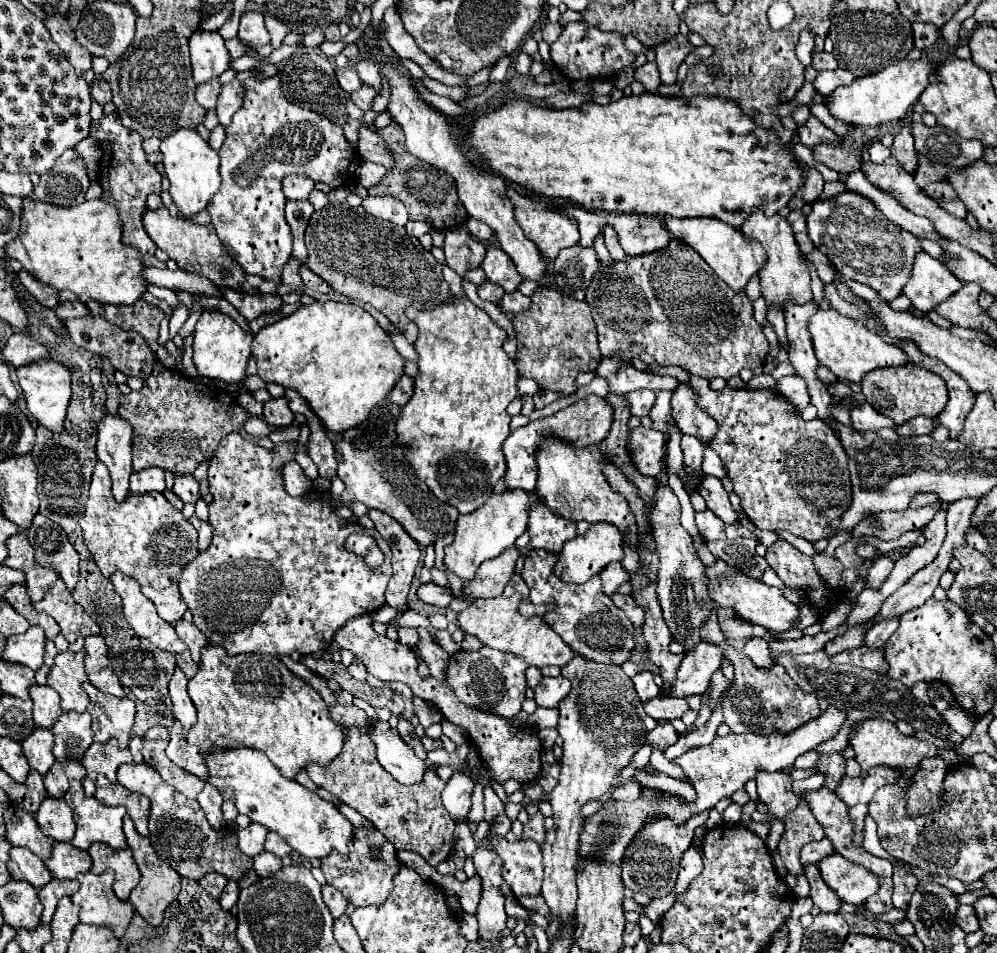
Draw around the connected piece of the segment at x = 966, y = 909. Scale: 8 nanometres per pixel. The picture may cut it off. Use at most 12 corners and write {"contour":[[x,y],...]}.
{"contour":[[958,906],[956,924],[968,934],[980,928],[972,906]]}

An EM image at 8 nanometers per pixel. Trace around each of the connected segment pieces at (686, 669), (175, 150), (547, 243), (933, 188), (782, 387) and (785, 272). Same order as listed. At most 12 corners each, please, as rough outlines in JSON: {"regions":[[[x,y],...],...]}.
{"regions":[[[700,642],[684,656],[672,696],[704,694],[720,668],[720,646]],[[194,130],[160,144],[170,196],[186,218],[220,188],[220,156]],[[508,188],[516,220],[546,258],[580,240],[576,220]],[[934,182],[924,192],[934,200],[956,198],[954,188],[948,182]],[[784,376],[776,390],[792,400],[798,410],[810,404],[804,380]],[[752,210],[742,232],[766,258],[766,304],[812,300],[808,264],[780,214]]]}

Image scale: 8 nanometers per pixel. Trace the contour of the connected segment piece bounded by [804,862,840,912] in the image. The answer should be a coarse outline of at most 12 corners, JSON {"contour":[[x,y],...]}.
{"contour":[[804,866],[810,898],[822,912],[838,912],[840,898],[826,886],[818,866]]}

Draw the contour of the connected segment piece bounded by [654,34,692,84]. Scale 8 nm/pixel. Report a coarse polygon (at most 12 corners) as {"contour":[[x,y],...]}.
{"contour":[[682,34],[654,48],[664,84],[676,82],[676,70],[692,44]]}

